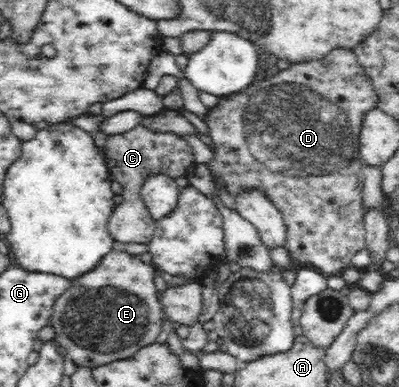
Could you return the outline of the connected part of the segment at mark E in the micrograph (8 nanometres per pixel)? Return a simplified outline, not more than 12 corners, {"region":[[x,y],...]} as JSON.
{"region":[[110,251],[54,301],[78,368],[161,333],[155,268]]}

